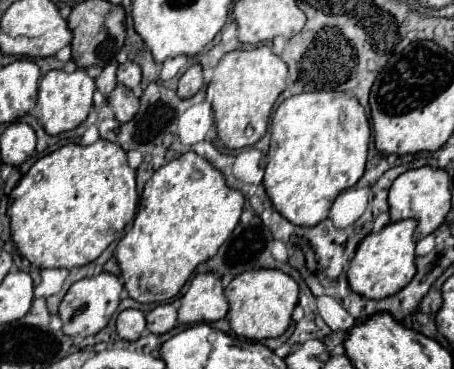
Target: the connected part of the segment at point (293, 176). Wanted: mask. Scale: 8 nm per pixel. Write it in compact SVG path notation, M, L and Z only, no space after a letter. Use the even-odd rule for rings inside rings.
M308 91L284 99L272 117L272 141L264 187L276 211L294 225L314 227L328 217L328 211L340 191L354 187L364 175L370 145L370 123L356 97L342 91Z

